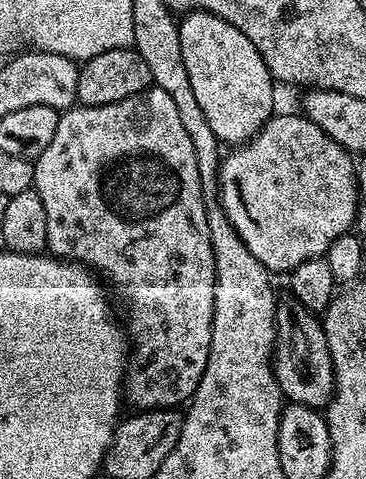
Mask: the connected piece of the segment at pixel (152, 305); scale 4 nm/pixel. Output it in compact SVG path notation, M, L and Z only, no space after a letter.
M155 86L147 88L144 92L134 94L130 98L122 98L118 102L110 102L106 106L73 106L61 115L58 122L58 130L54 130L54 139L50 141L50 146L46 146L46 150L42 150L42 154L37 156L35 161L36 169L34 170L34 190L38 194L38 198L42 202L42 207L46 209L46 238L48 239L47 251L51 255L61 260L71 260L77 264L84 265L85 268L93 273L105 276L103 279L110 285L111 291L124 299L124 304L128 307L128 324L126 320L126 332L130 337L131 343L134 345L135 358L129 359L124 374L124 383L122 385L122 396L125 401L128 400L133 404L133 409L152 412L156 408L179 409L181 406L187 405L192 397L196 395L196 387L202 378L202 374L208 365L208 355L210 354L210 342L212 341L212 323L214 322L214 282L216 281L216 271L214 270L214 250L210 242L210 226L206 222L206 210L204 208L204 199L202 198L202 190L200 189L200 175L198 174L198 162L194 154L194 146L190 142L190 134L186 134L186 130L182 126L182 118L178 114L174 102L170 98L170 94L166 94L166 90Z

